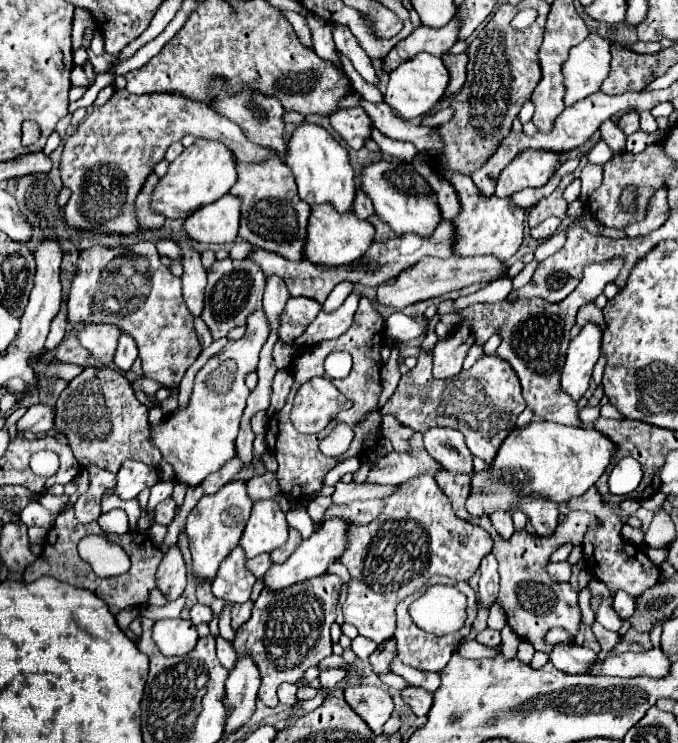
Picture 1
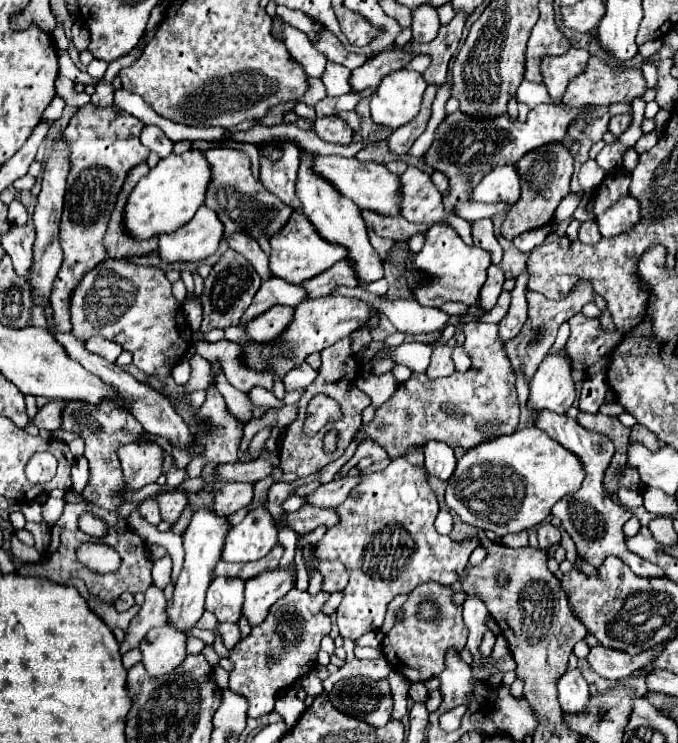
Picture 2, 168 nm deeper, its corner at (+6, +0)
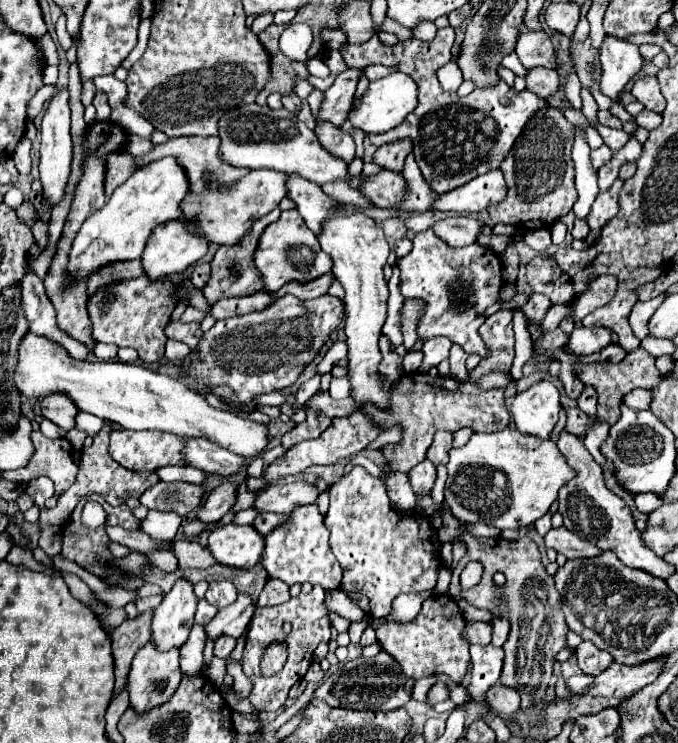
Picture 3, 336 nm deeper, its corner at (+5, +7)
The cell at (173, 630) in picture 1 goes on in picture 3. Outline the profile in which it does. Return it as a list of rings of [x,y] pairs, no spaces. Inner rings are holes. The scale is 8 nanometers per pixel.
[[[145,644],[143,650],[139,650],[135,654],[131,672],[129,672],[127,692],[129,692],[131,710],[141,716],[143,712],[149,712],[151,708],[157,708],[159,704],[163,704],[167,698],[171,700],[181,678],[183,678],[183,674],[179,670],[179,650],[177,648],[173,648],[169,652],[161,652],[155,648],[155,644]]]

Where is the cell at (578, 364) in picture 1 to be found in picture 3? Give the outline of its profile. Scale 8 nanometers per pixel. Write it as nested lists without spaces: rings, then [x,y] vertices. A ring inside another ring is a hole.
[[[541,380],[517,394],[511,404],[513,422],[519,432],[549,438],[559,420],[559,390],[551,380]]]

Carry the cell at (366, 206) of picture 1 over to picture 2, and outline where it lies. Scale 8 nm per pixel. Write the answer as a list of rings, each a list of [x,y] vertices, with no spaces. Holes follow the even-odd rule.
[[[362,211],[362,219],[376,235],[390,237],[392,241],[408,241],[414,233],[428,229],[428,225],[414,225],[402,217],[388,217],[374,211]]]

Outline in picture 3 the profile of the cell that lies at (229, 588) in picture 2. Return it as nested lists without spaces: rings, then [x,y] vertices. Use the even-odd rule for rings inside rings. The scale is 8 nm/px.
[[[229,580],[211,582],[205,598],[207,598],[213,606],[217,606],[217,608],[225,608],[225,606],[229,606],[229,604],[237,598],[237,590],[235,590],[235,586],[233,586]]]

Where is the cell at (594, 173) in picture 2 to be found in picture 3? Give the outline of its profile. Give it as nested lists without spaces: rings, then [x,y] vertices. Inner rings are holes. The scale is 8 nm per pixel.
[[[603,144],[601,148],[597,148],[597,150],[593,150],[593,152],[591,152],[591,162],[593,162],[595,170],[599,170],[605,162],[609,162],[611,156],[613,156],[613,152],[611,152],[611,148],[607,148],[605,144]]]

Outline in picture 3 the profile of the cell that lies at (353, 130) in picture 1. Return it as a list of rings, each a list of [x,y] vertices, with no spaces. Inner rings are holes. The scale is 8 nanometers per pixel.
[[[319,124],[319,128],[315,128],[315,132],[317,132],[323,148],[327,148],[327,152],[331,152],[333,156],[351,164],[351,160],[355,156],[355,144],[353,144],[351,134],[343,132],[341,128],[335,128],[333,124]]]

